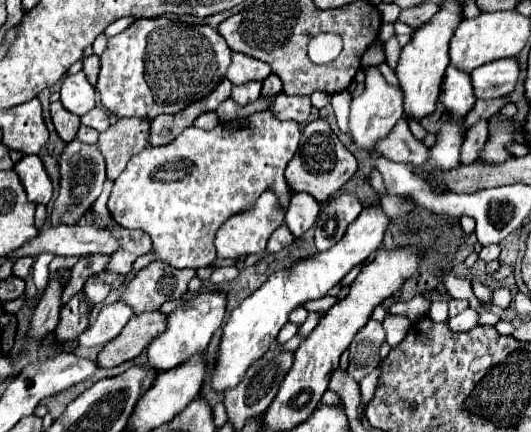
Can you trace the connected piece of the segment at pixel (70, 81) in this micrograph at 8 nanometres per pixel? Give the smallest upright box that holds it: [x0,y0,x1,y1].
[60,72,96,116]

